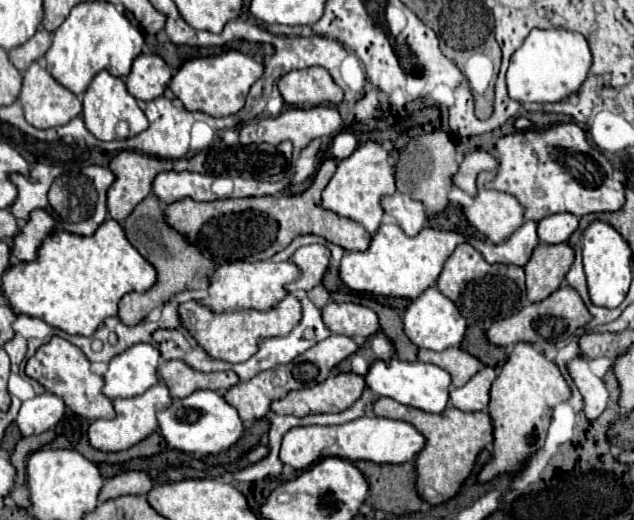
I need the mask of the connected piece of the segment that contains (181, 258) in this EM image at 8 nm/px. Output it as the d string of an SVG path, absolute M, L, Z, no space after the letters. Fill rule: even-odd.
M149 194L147 200L143 200L123 222L123 230L125 230L127 240L157 270L157 282L147 292L141 292L141 294L129 292L119 302L121 304L119 306L119 318L127 326L135 326L137 322L141 322L153 308L163 306L177 292L207 288L207 276L215 268L213 262L203 258L203 254L195 246L189 246L179 234L173 234L173 230L169 230L169 226L165 226L165 218L161 214L163 208L165 208L165 204L159 202L155 194ZM121 310L123 310L123 316L121 316Z

